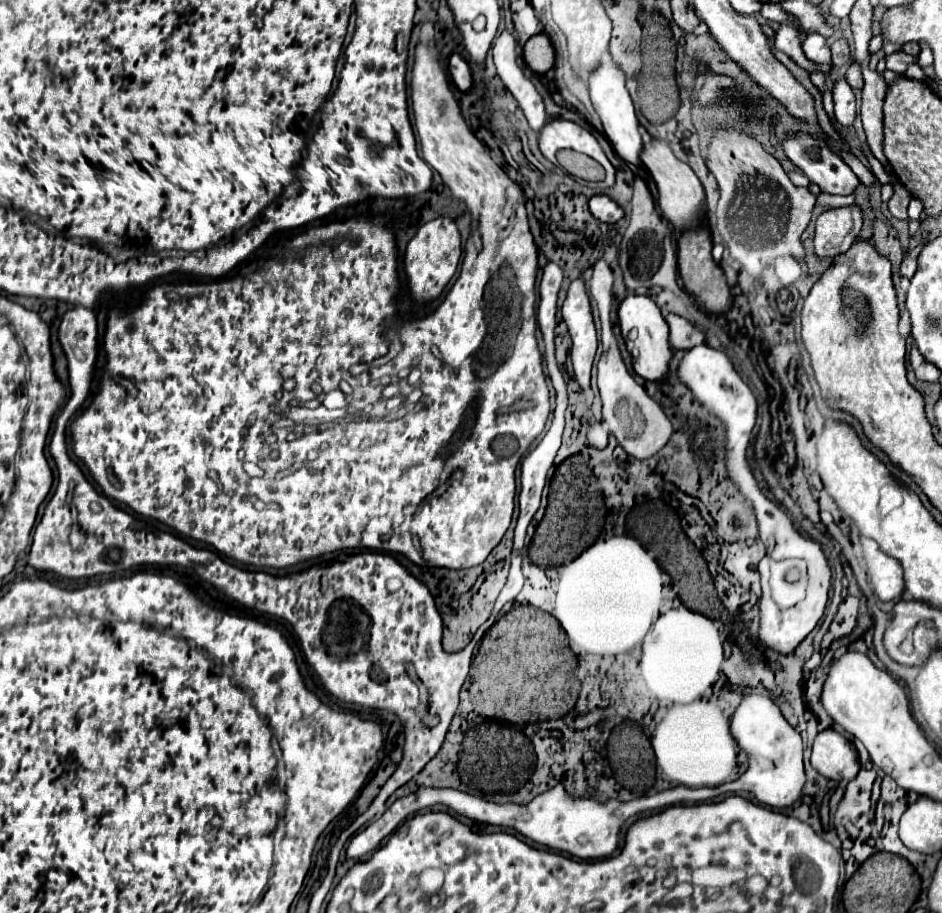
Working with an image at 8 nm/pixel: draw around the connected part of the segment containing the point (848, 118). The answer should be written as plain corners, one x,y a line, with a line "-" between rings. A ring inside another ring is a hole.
840,80
834,86
834,112
836,120
842,126
852,126
856,118
856,106
854,106
854,92
848,86
846,80

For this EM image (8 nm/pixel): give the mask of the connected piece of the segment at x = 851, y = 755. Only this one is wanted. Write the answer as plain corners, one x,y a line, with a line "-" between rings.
832,728
818,732
812,746
810,762
822,776
836,782
844,778
852,780
860,770
856,748

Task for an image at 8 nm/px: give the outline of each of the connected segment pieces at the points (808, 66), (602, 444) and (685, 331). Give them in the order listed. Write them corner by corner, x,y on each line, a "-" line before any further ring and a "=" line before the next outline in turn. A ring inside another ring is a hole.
782,22
780,28
776,30
776,48
786,52
800,68
813,72
815,70
821,71
822,73
829,73
831,67
826,64
815,64
806,60
806,56
802,54
802,48
800,48
800,38
798,38
798,30
788,24
788,22
=
594,422
590,432
588,432
588,440
590,440
590,444
594,448
606,448
606,444
608,444
608,432
606,432
606,428
600,422
=
668,314
666,322
670,326
670,342
676,350
690,350
704,344
704,332
678,314

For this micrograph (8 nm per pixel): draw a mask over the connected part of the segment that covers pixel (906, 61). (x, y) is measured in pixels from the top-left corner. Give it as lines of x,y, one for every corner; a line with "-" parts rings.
900,52
900,54
890,54
886,58
886,68
896,72
896,74
904,74
906,68
910,64
916,64
918,62
918,56
912,56
912,54
906,54
906,52

